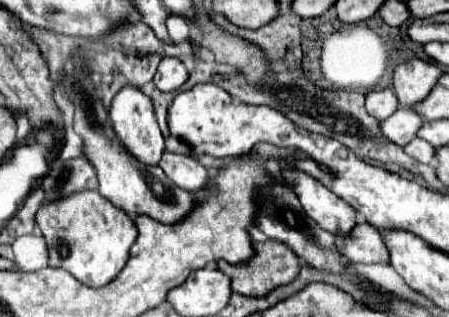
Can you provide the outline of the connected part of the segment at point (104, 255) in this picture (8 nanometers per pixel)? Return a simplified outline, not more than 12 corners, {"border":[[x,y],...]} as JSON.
{"border":[[97,190],[43,206],[49,266],[91,288],[123,270],[133,220]]}

